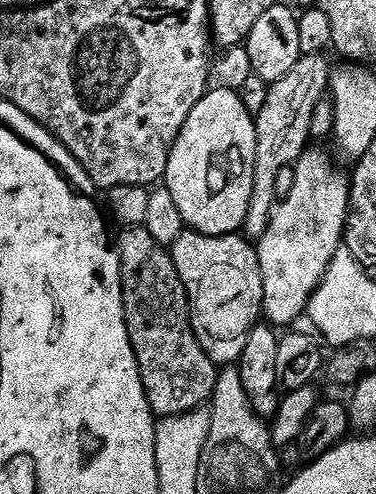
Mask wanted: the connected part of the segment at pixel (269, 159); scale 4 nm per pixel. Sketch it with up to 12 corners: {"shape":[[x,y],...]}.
{"shape":[[300,56],[255,117],[248,238],[265,231],[283,168],[312,140],[325,56]]}

